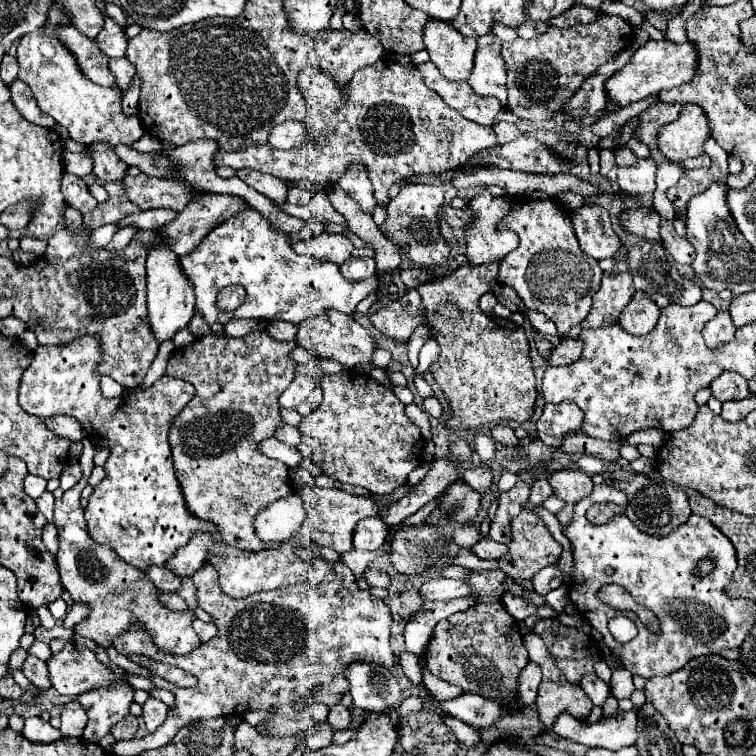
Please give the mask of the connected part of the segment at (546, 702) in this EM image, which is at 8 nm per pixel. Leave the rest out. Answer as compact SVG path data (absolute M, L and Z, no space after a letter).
M534 632L526 634L524 636L524 644L528 648L528 654L530 654L530 660L532 662L538 662L540 668L542 668L542 684L540 684L540 690L538 690L538 698L536 698L536 706L538 706L538 714L540 714L540 722L544 724L546 730L552 728L552 724L556 722L556 718L560 718L560 714L572 714L576 716L576 720L586 720L592 712L592 702L590 698L584 694L584 690L580 686L574 686L574 684L568 684L562 676L562 672L556 668L554 660L550 658L544 642L540 636L536 636Z

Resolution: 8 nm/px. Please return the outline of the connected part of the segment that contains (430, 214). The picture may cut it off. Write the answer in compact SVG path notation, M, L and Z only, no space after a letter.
M422 182L404 186L400 194L388 202L388 218L380 226L380 230L394 246L406 252L408 260L418 268L434 268L434 266L448 264L452 248L448 240L440 234L442 208L444 208L444 192L440 186L422 184Z

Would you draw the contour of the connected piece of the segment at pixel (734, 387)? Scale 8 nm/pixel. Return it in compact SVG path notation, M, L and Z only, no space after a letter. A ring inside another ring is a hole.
M724 372L724 374L720 374L716 380L712 380L710 390L712 390L712 396L716 400L720 400L720 402L742 400L742 398L750 396L746 380L740 374L736 374L736 372Z

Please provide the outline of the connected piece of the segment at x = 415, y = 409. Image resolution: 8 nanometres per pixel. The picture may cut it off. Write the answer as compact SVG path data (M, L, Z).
M412 402L405 406L405 412L408 414L408 418L420 428L420 432L422 432L422 436L424 436L426 440L432 440L432 438L434 438L432 428L430 428L430 416L428 416L420 406Z

